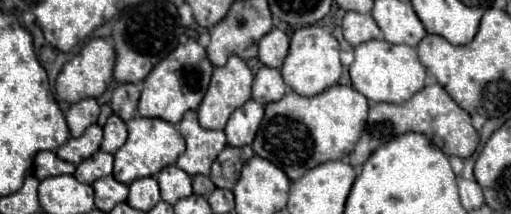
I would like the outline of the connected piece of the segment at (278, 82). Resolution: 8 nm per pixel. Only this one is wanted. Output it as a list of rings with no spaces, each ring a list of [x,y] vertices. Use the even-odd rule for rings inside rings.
[[[262,66],[252,82],[252,98],[266,106],[268,102],[276,102],[286,94],[286,84],[282,80],[282,74],[274,68]]]

